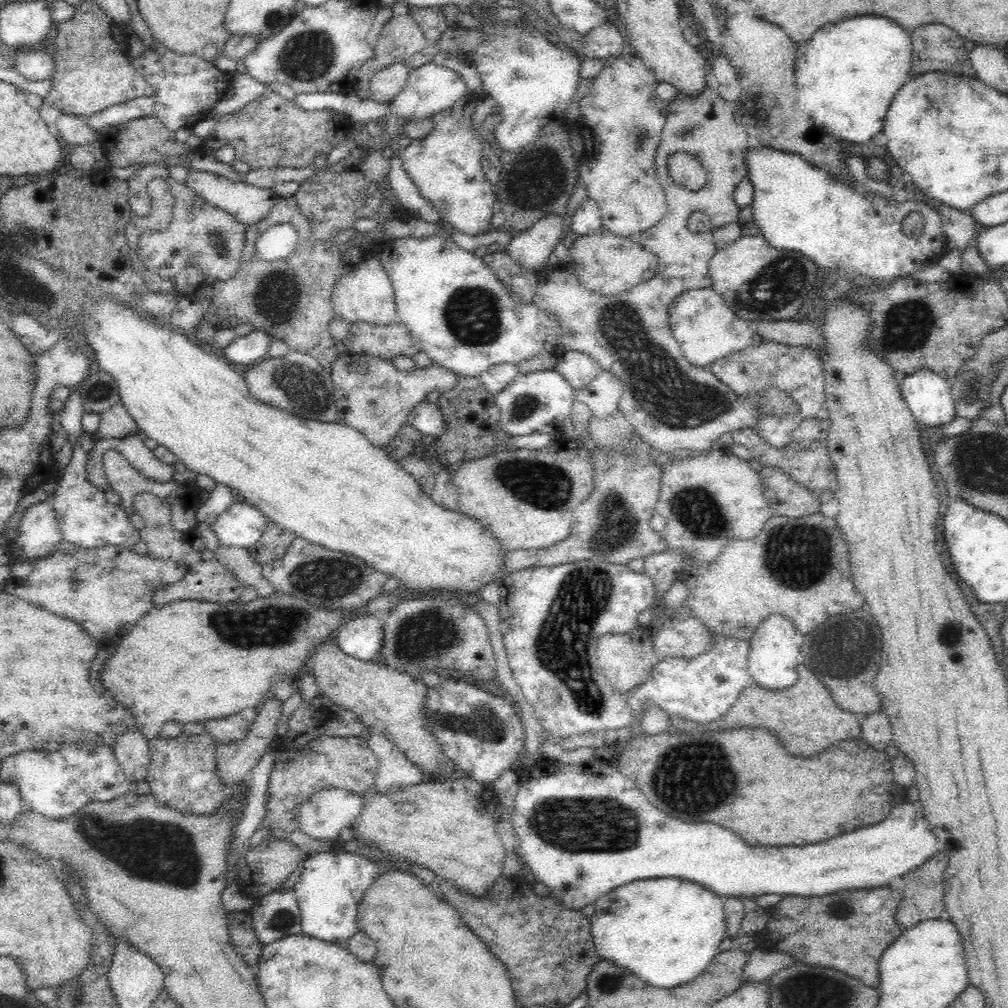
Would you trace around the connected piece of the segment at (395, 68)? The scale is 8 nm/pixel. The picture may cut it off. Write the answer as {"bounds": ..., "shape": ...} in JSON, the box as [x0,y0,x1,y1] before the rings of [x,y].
{"bounds":[369,61,412,103],"shape":[[[401,61],[376,72],[369,84],[370,99],[381,103],[390,103],[391,100],[404,88],[412,67]]]}

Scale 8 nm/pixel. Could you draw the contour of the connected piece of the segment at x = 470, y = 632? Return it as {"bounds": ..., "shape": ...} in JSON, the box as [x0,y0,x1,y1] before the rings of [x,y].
{"bounds":[376,594,496,683],"shape":[[[444,594],[406,595],[397,606],[390,610],[382,624],[382,648],[376,663],[382,663],[394,670],[404,671],[414,679],[421,680],[424,671],[434,672],[443,678],[464,679],[468,683],[490,682],[496,675],[496,661],[490,643],[490,635],[484,621],[473,608],[466,608],[460,596]]]}

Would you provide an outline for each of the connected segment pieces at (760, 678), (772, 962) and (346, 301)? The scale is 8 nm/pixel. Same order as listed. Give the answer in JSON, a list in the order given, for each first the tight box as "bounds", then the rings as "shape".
[{"bounds":[747,616,804,690],"shape":[[[784,616],[765,618],[751,632],[750,650],[747,669],[753,684],[768,690],[784,690],[798,680],[796,674],[796,656],[800,654],[800,646],[804,644],[804,636],[794,628],[794,624]]]},{"bounds":[744,947,798,983],"shape":[[[751,947],[748,964],[744,968],[746,983],[760,983],[769,980],[776,972],[792,968],[798,964],[798,959],[780,950],[766,951],[759,947]]]},{"bounds":[330,256,398,326],"shape":[[[374,256],[360,260],[354,270],[346,272],[336,281],[330,294],[330,305],[334,316],[344,319],[348,325],[362,321],[386,326],[397,322],[398,318],[392,283],[382,264]]]}]

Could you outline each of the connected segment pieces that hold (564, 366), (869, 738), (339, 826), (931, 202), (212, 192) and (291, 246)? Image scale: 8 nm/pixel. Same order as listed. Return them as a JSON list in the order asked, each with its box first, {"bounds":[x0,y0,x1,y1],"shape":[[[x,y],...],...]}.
[{"bounds":[555,349,602,389],"shape":[[[566,349],[558,357],[555,369],[576,389],[590,384],[590,381],[602,372],[593,358],[572,349]]]},{"bounds":[861,710,893,750],"shape":[[[884,710],[861,717],[861,738],[875,750],[885,750],[893,740],[892,723]]]},{"bounds":[295,788,363,848],"shape":[[[323,788],[315,792],[308,801],[297,806],[295,818],[304,834],[320,842],[330,842],[333,848],[337,848],[342,841],[340,832],[351,826],[352,821],[361,813],[362,805],[363,800],[360,794],[355,796],[344,789]]]},{"bounds":[906,186,978,251],"shape":[[[906,186],[906,192],[908,192],[908,198],[928,202],[928,206],[932,206],[940,214],[948,248],[963,251],[974,244],[978,228],[976,228],[976,220],[970,211],[960,211],[951,206],[944,206],[942,202],[936,202],[934,198],[920,194],[914,186],[912,190]]]},{"bounds":[184,169,281,226],"shape":[[[193,169],[187,172],[187,179],[184,183],[208,204],[229,212],[238,222],[247,226],[260,222],[272,210],[276,201],[281,198],[272,189],[260,188],[244,181],[233,182],[225,176]]]},{"bounds":[256,224,297,262],"shape":[[[275,224],[257,238],[256,255],[268,262],[283,259],[295,249],[297,242],[297,230],[291,224]]]}]

